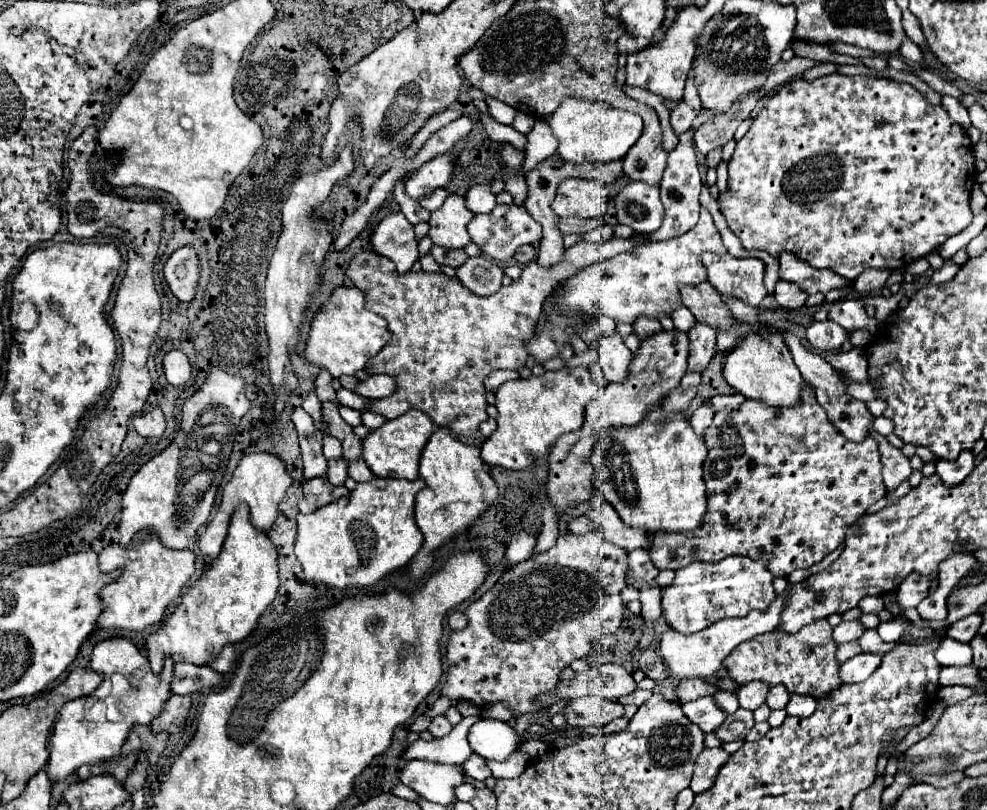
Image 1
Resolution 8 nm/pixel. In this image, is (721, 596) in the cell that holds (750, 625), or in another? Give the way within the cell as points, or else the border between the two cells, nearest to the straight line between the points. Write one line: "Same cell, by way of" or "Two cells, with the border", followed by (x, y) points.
Two cells, with the border (670, 629), (690, 635), (715, 625), (715, 622), (720, 622), (724, 619), (745, 617), (755, 610), (767, 611), (771, 602), (775, 601), (776, 594)

